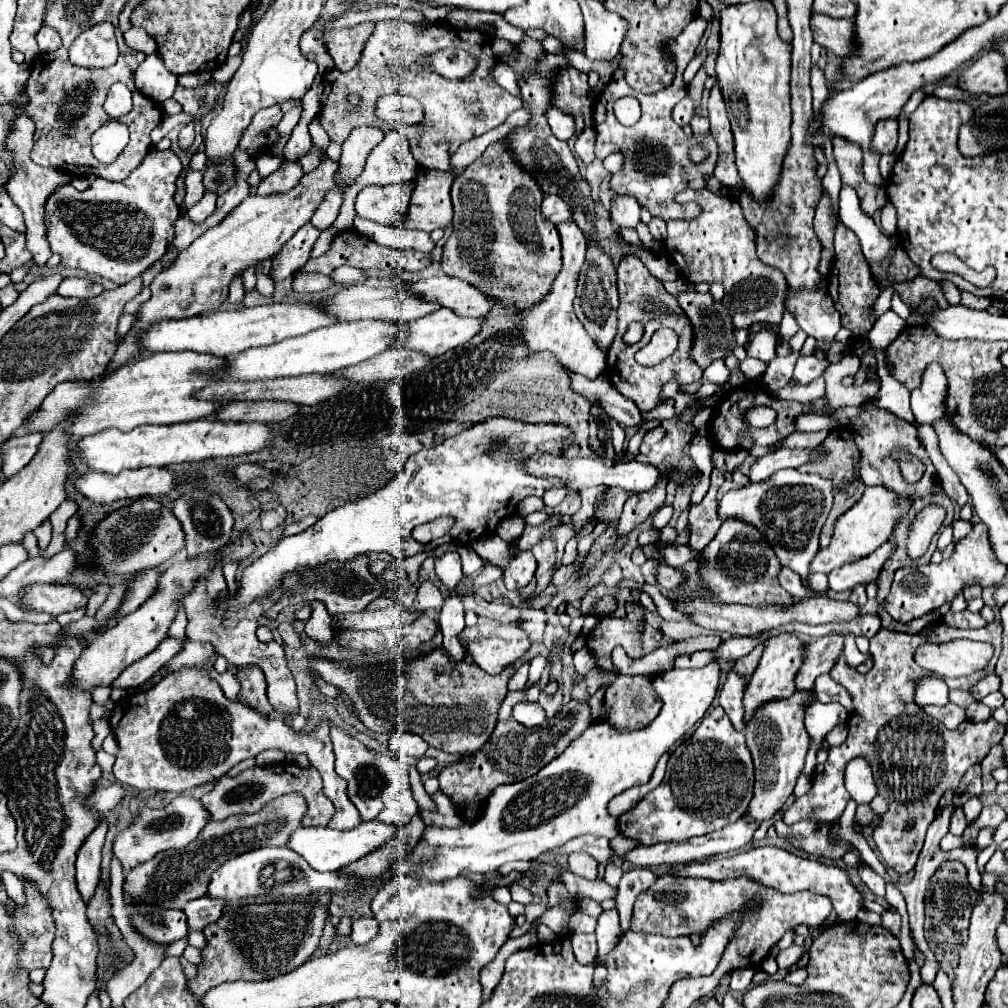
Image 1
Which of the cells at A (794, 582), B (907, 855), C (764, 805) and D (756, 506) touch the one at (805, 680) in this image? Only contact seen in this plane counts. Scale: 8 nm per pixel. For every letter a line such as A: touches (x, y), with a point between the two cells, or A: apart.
A: apart
B: touches (834, 663)
C: touches (804, 689)
D: apart

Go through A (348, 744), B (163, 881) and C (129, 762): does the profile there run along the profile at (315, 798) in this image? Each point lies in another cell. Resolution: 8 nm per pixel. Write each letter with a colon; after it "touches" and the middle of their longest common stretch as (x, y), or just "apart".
A: apart
B: touches (268, 803)
C: touches (325, 794)

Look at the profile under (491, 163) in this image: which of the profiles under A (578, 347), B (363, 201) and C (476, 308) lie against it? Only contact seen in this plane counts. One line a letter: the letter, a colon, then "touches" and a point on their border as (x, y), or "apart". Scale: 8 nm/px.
A: touches (560, 266)
B: apart
C: touches (471, 284)

